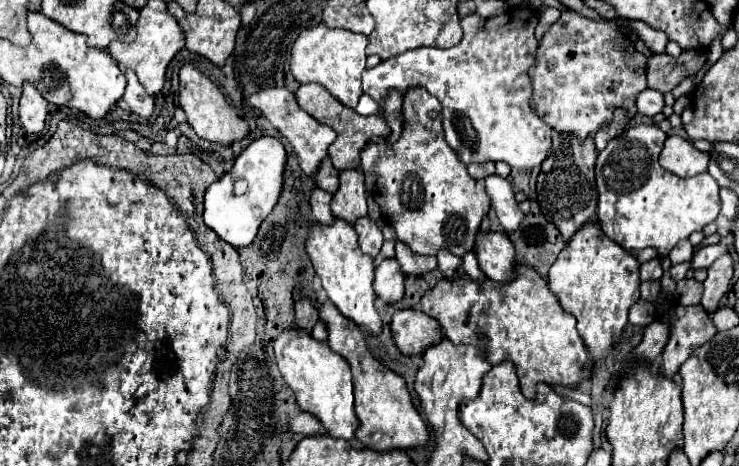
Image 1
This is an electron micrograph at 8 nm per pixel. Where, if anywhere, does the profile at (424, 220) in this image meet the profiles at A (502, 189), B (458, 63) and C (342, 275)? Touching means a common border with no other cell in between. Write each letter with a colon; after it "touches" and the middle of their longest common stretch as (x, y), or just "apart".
A: touches (486, 193)
B: touches (441, 120)
C: apart

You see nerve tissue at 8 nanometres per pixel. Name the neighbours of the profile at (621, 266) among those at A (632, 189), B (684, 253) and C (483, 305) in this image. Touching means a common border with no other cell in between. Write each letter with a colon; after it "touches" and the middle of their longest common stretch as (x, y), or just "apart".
A: touches (612, 240)
B: apart
C: touches (575, 322)

